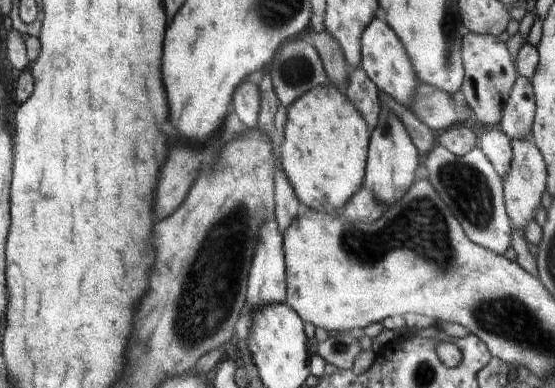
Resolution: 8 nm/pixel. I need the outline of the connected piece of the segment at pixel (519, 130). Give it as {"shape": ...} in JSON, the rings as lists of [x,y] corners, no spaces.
{"shape":[[[521,76],[512,87],[511,100],[504,110],[501,129],[513,139],[528,139],[531,136],[536,103],[531,78]]]}

